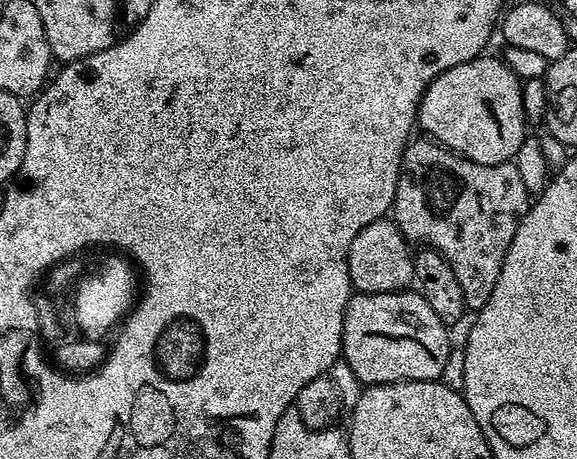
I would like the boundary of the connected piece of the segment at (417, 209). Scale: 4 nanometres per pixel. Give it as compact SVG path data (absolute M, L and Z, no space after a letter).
M431 138L419 139L413 139L404 149L391 219L395 220L398 230L409 245L433 248L435 252L442 254L442 258L446 258L446 262L450 262L450 270L454 270L454 278L458 278L458 286L462 286L465 305L469 309L478 310L486 306L490 293L498 282L498 274L502 274L502 262L510 250L510 242L514 242L520 219L528 213L528 191L526 186L522 186L522 177L518 174L515 163L470 162Z

